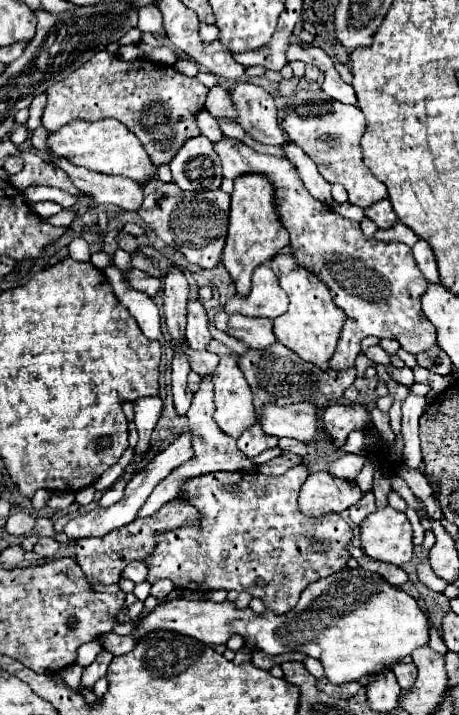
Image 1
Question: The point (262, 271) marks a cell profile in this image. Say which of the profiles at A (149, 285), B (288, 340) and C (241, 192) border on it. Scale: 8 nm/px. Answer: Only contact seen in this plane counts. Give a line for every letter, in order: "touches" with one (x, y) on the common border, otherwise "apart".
A: apart
B: touches (282, 290)
C: touches (251, 280)

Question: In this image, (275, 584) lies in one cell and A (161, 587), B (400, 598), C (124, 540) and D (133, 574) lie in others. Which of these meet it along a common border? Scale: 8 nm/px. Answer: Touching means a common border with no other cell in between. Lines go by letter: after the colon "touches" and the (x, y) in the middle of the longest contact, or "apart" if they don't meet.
A: touches (167, 579)
B: touches (302, 591)
C: touches (179, 526)
D: touches (148, 568)

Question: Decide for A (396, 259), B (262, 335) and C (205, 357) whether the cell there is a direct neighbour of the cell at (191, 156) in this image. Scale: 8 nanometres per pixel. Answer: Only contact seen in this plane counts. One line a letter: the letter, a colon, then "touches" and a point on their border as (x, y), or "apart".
A: touches (219, 159)
B: apart
C: apart

